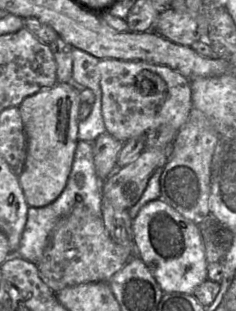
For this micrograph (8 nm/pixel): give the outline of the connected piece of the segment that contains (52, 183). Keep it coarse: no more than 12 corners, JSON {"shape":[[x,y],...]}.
{"shape":[[58,83],[19,106],[19,177],[29,207],[64,190],[78,142],[79,87]]}

